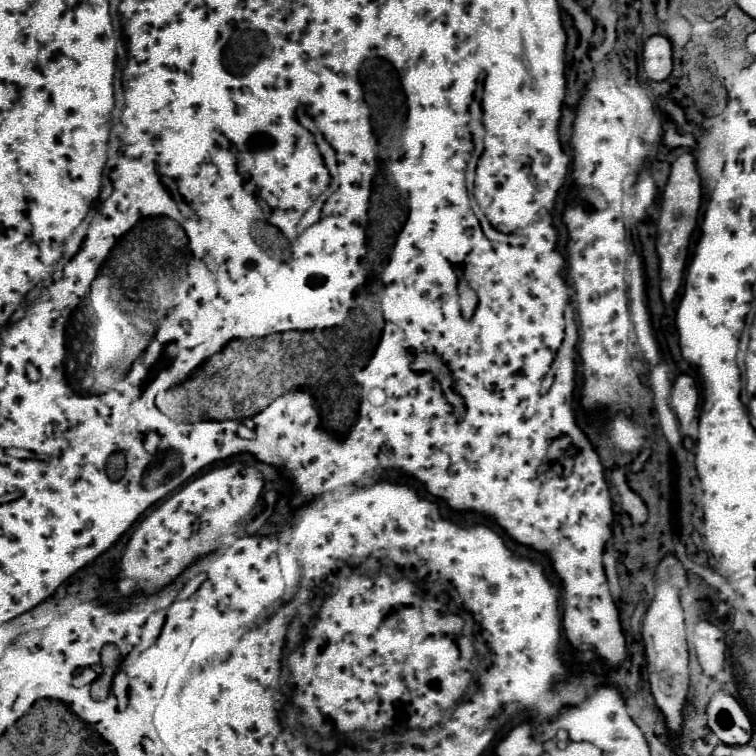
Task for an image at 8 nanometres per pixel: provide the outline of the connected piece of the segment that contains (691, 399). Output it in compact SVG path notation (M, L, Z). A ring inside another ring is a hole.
M682 374L676 378L674 388L672 388L672 396L670 396L670 406L676 412L680 426L688 426L694 416L696 416L696 408L698 408L698 386L694 382L692 376Z

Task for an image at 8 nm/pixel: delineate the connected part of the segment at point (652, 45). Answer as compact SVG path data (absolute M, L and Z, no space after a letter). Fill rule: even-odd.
M650 36L644 42L642 66L650 80L666 80L672 72L672 46L664 36Z

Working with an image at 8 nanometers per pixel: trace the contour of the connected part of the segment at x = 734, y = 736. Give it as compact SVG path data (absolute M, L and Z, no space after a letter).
M716 692L706 708L710 730L724 744L748 744L752 736L752 724L744 708L728 692Z

